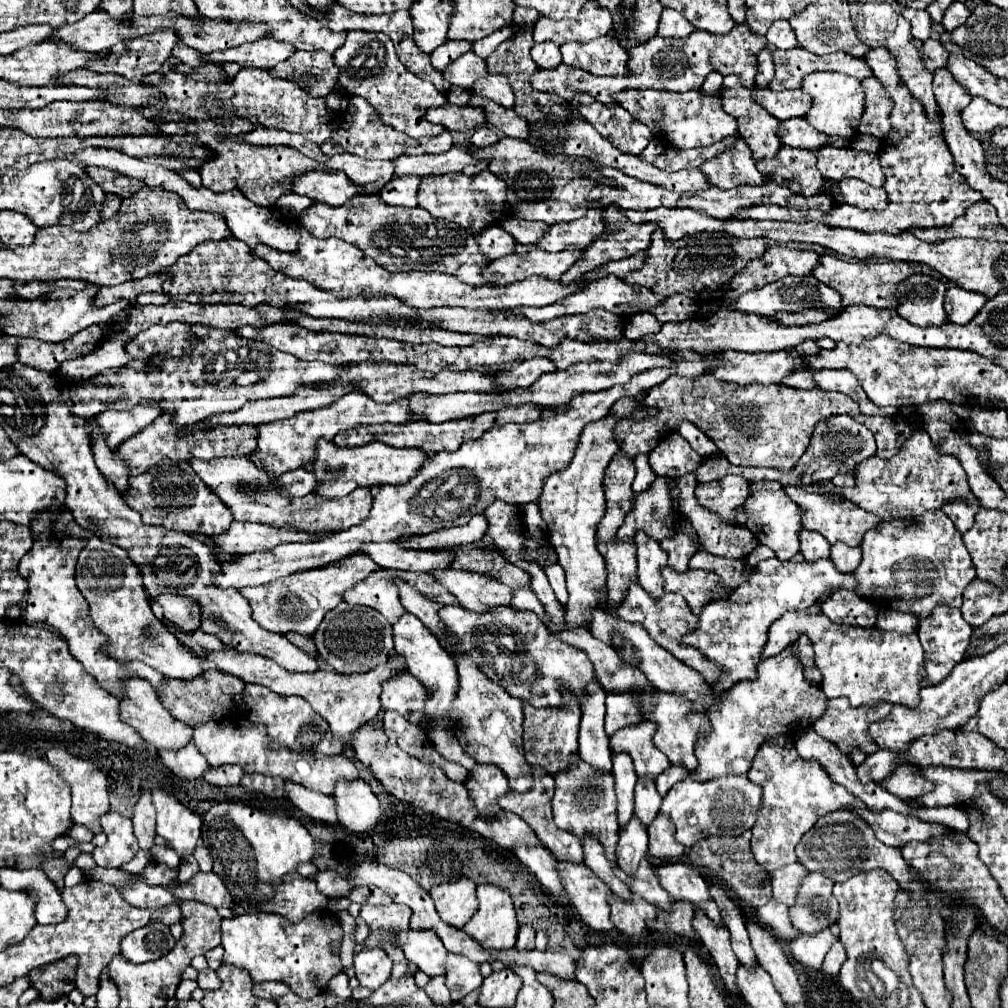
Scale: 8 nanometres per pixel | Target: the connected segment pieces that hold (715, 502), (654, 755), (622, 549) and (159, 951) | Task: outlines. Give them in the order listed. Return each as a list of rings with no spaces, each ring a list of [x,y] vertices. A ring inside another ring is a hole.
[[[724,476],[716,482],[698,484],[696,498],[700,506],[714,512],[724,524],[738,524],[738,508],[744,506],[750,494],[750,484],[742,476]]]
[[[640,722],[636,726],[624,726],[610,736],[612,754],[630,754],[640,780],[656,780],[656,776],[670,766],[666,754],[652,746],[654,732],[656,724]]]
[[[612,538],[610,542],[598,542],[598,550],[606,560],[606,586],[610,604],[624,598],[628,582],[636,578],[636,542],[634,538]]]
[[[148,924],[122,938],[120,954],[130,962],[140,964],[140,962],[162,958],[164,954],[168,954],[174,948],[174,944],[176,942],[174,942],[168,926]]]

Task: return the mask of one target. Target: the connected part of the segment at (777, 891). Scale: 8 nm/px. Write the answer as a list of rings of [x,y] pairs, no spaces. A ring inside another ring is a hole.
[[[794,862],[794,864],[786,866],[786,868],[778,868],[776,872],[772,872],[774,898],[778,902],[788,904],[788,906],[796,904],[796,894],[798,894],[802,878],[806,874],[808,874],[808,870],[800,862]]]

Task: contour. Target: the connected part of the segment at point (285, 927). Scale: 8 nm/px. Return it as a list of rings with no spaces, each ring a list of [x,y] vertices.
[[[316,910],[308,914],[302,922],[292,924],[280,914],[256,912],[238,918],[222,918],[222,964],[232,964],[250,972],[252,982],[284,982],[298,996],[312,998],[326,990],[328,980],[342,972],[338,954],[332,950],[332,942],[340,942],[342,928],[338,918],[328,916],[330,910]]]

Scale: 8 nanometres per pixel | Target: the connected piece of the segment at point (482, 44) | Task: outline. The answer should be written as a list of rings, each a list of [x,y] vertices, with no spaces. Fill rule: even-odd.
[[[508,28],[498,30],[498,32],[490,34],[488,38],[482,38],[482,40],[472,42],[472,52],[474,52],[476,56],[480,56],[480,58],[488,58],[488,56],[496,50],[496,46],[498,46],[500,42],[508,40],[512,34],[514,34],[514,32],[512,32],[512,30],[508,30]]]

